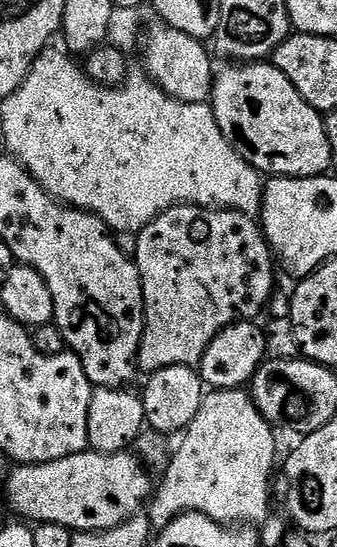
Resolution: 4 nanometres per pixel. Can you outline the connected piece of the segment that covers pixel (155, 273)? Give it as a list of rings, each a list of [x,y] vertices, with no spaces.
[[[175,206],[158,214],[138,235],[133,261],[143,285],[145,323],[137,363],[140,371],[154,372],[170,366],[198,367],[209,344],[226,326],[258,319],[258,314],[268,309],[276,293],[277,262],[260,223],[250,214],[226,208]]]

